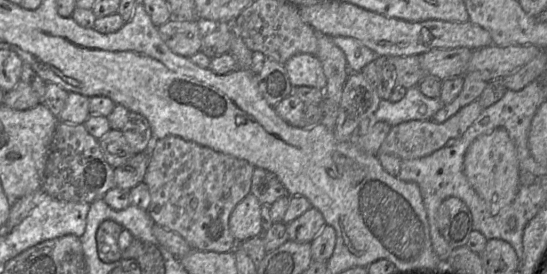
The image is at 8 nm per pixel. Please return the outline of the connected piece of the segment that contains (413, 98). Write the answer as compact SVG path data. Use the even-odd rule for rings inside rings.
M418 86L407 89L405 96L398 102L382 100L374 113L376 121L386 122L391 127L408 121L429 121L443 107L439 99L428 98ZM420 106L426 106L426 113L420 114Z

